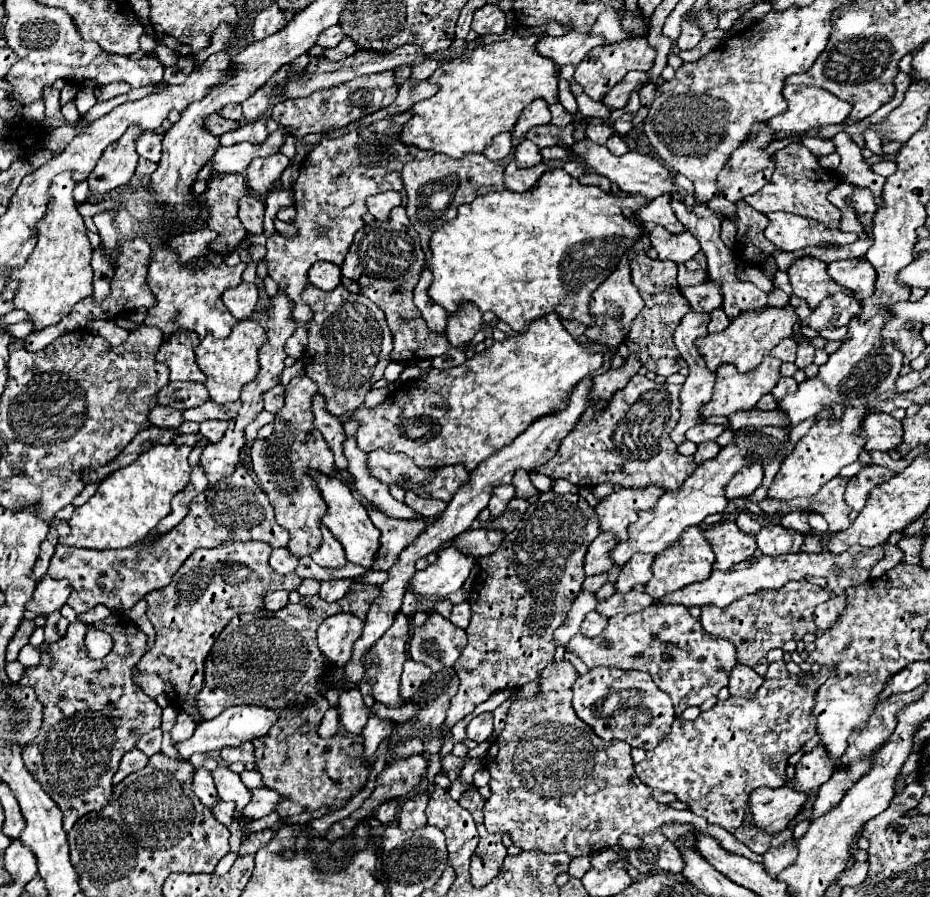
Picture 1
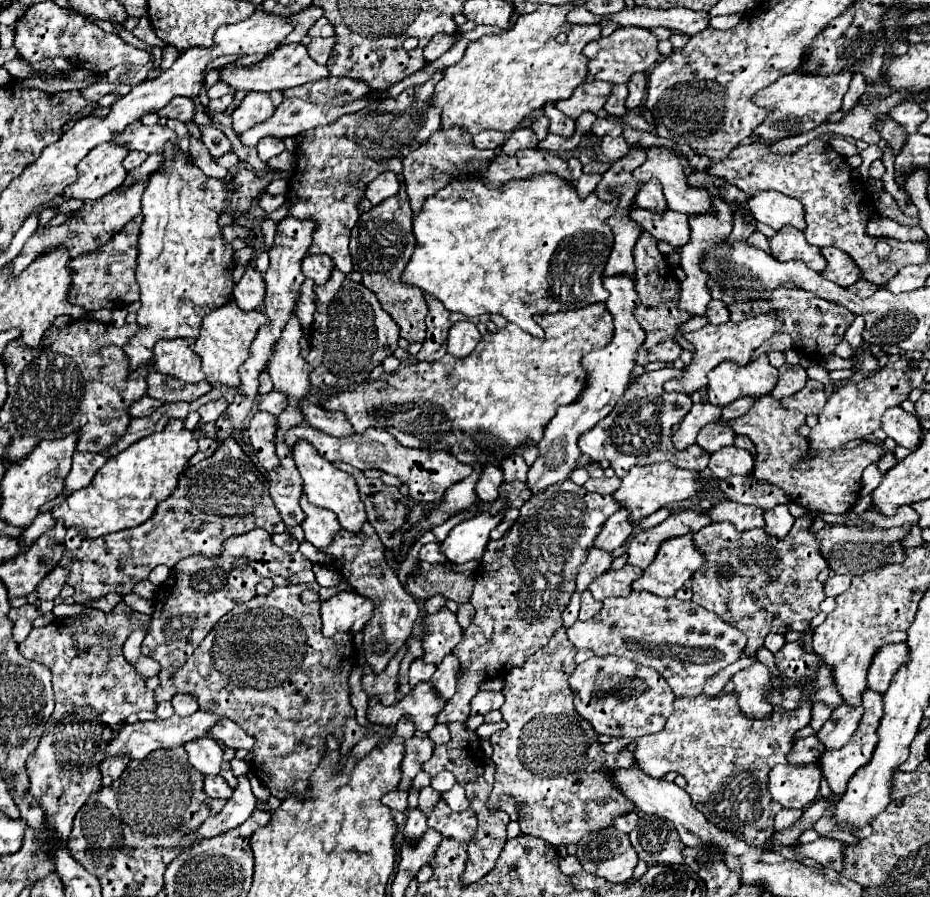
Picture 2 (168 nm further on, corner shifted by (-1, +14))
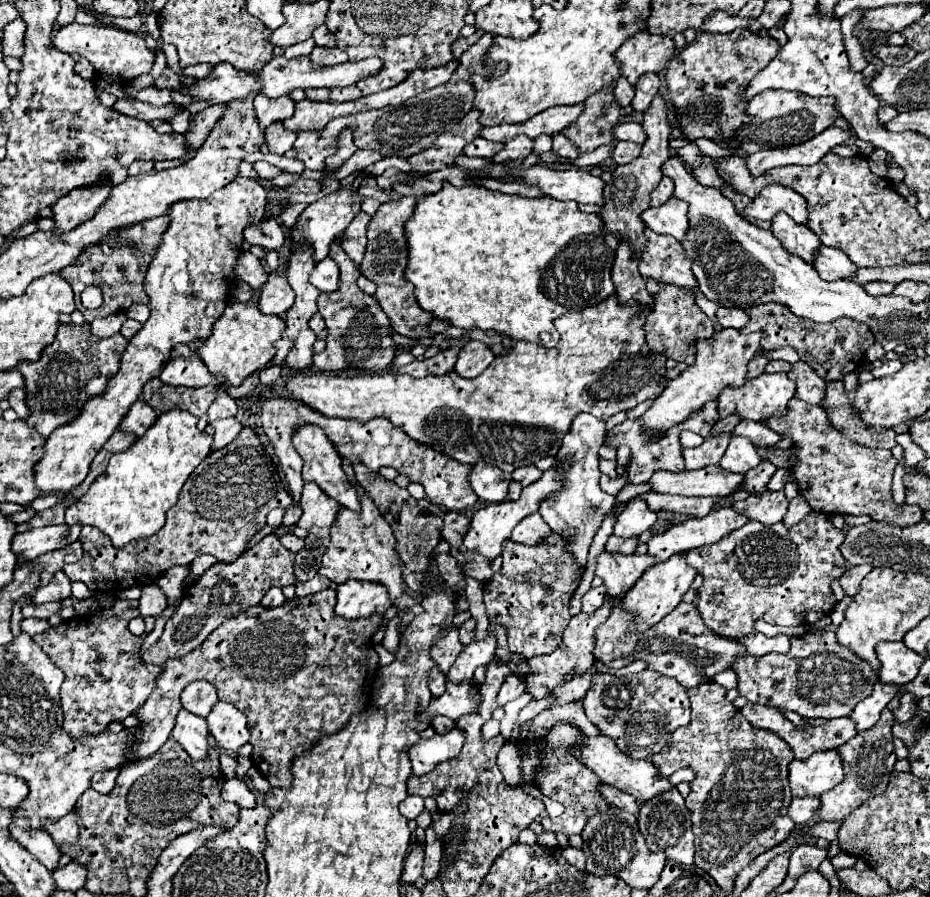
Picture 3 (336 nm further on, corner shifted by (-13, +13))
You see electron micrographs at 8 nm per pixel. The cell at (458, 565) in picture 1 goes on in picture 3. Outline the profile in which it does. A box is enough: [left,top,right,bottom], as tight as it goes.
[465,466,565,558]

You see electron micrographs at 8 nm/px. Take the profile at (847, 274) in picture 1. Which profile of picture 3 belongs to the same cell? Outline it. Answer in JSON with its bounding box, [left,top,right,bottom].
[813,246,857,280]

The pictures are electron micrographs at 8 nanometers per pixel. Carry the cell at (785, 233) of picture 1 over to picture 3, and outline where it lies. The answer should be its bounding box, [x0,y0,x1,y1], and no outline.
[743,184,807,224]

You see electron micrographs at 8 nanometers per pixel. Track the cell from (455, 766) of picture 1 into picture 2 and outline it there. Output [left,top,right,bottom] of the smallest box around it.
[429,725,449,745]

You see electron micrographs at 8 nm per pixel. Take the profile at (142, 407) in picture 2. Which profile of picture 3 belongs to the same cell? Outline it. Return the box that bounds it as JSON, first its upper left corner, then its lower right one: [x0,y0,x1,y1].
[119,400,157,436]

